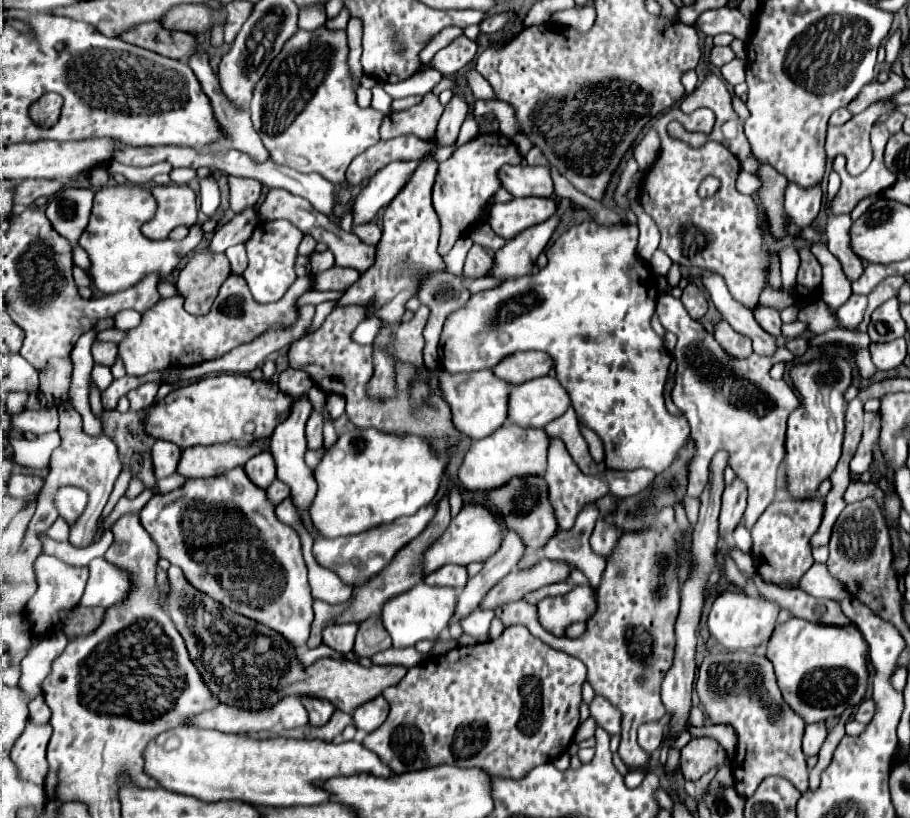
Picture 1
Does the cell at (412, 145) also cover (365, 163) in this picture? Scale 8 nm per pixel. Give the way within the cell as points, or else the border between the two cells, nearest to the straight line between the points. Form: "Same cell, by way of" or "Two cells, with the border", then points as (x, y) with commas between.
Same cell, by way of (406, 152), (388, 144)

